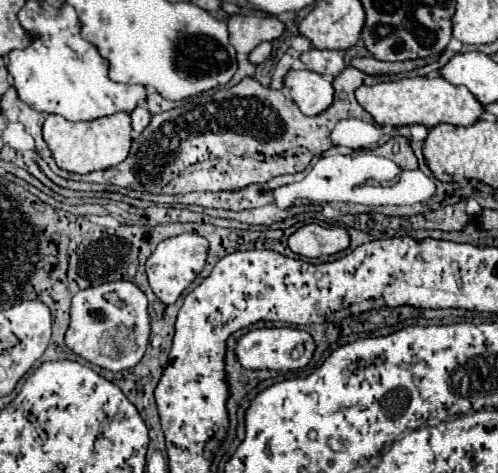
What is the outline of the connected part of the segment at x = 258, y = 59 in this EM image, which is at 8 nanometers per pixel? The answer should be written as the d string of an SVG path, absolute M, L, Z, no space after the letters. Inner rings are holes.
M260 42L260 44L248 54L248 60L250 60L252 64L262 64L262 62L270 56L270 50L272 50L270 42Z

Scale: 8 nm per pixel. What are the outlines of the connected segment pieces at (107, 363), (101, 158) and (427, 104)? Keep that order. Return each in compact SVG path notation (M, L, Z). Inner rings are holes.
M126 280L104 282L100 286L80 290L72 298L70 324L64 342L74 354L82 356L86 362L110 372L134 368L144 356L148 336L150 336L148 300L136 284Z
M116 112L90 122L70 122L58 114L48 114L42 126L44 142L48 144L56 164L66 172L76 172L76 174L106 170L120 164L130 150L130 140L132 140L130 132L132 126L128 112Z
M440 76L426 78L402 78L394 82L378 82L372 86L360 86L356 90L358 104L380 124L380 126L412 126L422 124L432 128L436 124L454 124L454 126L470 126L482 116L482 104L474 100L468 88L452 86Z

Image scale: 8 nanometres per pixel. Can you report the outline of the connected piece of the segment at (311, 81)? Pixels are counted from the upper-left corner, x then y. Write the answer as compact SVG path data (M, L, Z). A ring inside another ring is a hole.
M288 70L284 76L284 86L304 116L324 112L334 100L332 82L310 70Z

